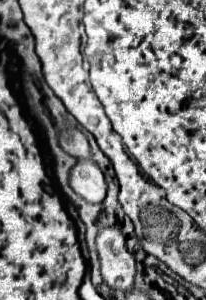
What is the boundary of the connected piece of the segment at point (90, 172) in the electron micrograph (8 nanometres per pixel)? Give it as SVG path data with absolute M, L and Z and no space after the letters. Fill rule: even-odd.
M93 161L77 163L71 169L69 183L71 183L71 189L89 203L101 203L107 195L107 183L105 183L103 171Z

